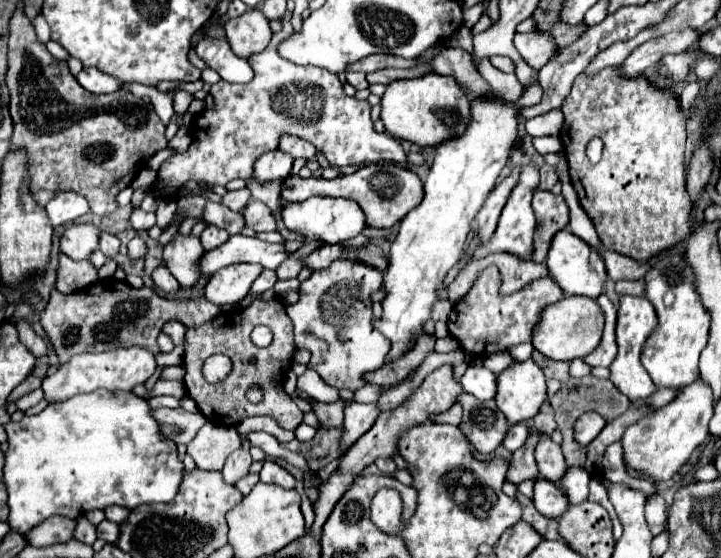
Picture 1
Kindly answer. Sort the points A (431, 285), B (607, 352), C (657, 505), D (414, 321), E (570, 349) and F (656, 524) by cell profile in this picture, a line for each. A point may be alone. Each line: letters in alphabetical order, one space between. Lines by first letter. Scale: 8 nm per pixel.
A D
B
C F
E

